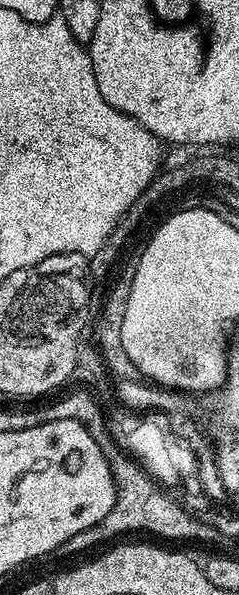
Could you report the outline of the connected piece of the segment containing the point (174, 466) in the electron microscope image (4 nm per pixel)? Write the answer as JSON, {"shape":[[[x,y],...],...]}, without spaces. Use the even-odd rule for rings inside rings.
{"shape":[[[122,412],[107,419],[115,442],[143,466],[145,472],[165,488],[180,485],[180,490],[189,498],[189,503],[205,497],[200,480],[201,459],[187,446],[185,439],[173,430],[169,416],[157,412]]]}

